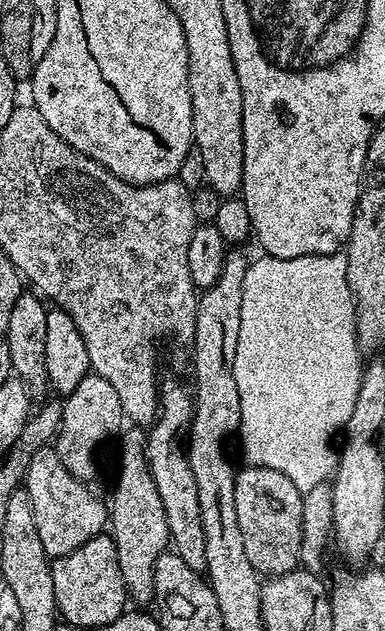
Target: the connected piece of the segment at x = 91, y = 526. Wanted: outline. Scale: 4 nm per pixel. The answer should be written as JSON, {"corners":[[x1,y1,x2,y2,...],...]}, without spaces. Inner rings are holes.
{"corners":[[47,446,37,450,30,459,29,470,22,477,22,484,30,494,30,502,34,506,34,526,38,526,38,539,42,541,42,550,50,558,70,554,70,550,78,550,82,542,101,535,108,524,108,506,102,499,99,500,94,493,88,489,85,481,74,478,66,466,58,458,55,447]]}

